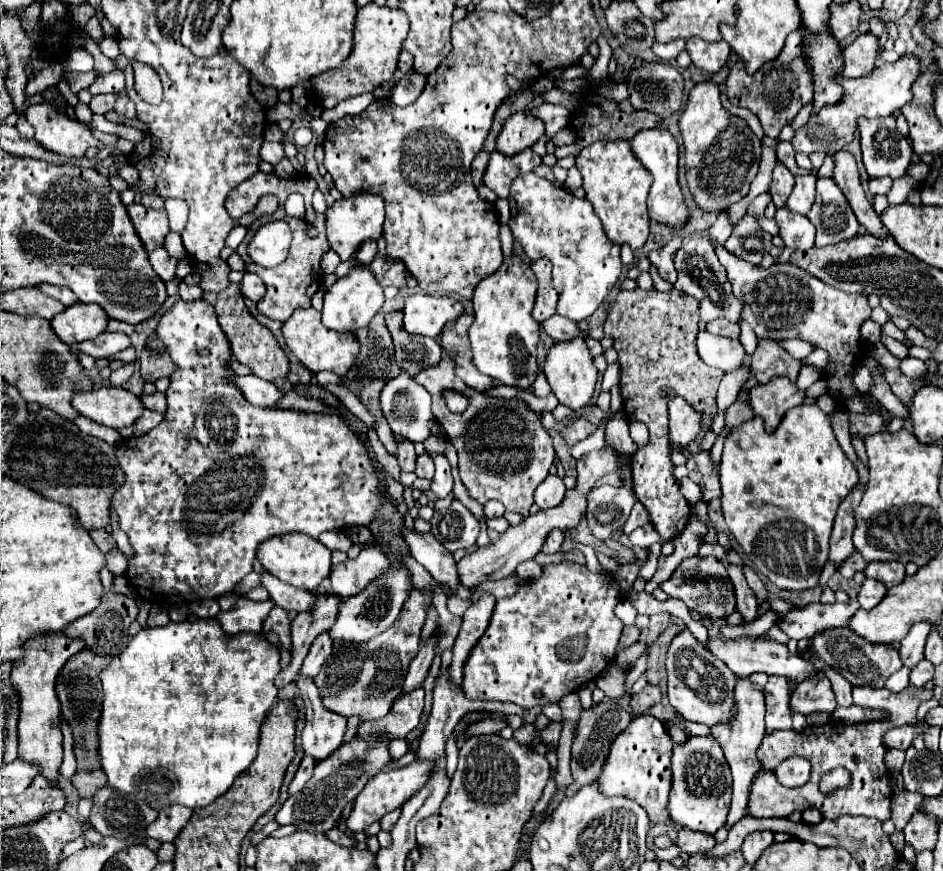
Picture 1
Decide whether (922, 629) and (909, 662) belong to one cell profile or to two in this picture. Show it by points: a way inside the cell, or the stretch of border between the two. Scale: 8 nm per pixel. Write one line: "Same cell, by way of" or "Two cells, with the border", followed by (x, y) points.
Same cell, by way of (910, 662)

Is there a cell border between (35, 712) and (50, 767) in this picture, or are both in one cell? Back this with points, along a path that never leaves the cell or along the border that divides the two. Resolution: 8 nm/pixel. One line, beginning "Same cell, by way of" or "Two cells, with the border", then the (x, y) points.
Same cell, by way of (46, 765)

